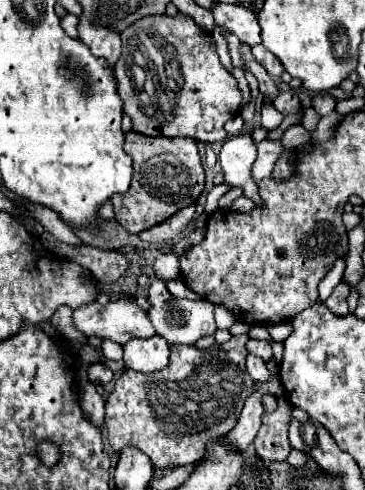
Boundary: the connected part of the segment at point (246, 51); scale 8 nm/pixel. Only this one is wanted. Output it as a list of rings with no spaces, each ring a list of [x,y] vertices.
[[[241,45],[241,57],[243,57],[243,61],[245,61],[245,65],[247,65],[247,69],[257,77],[257,81],[259,81],[259,91],[261,91],[261,95],[263,97],[267,97],[269,101],[273,101],[275,97],[277,97],[277,85],[273,83],[273,79],[269,77],[269,73],[261,67],[261,65],[257,65],[257,61],[253,61],[253,55],[251,55],[251,49],[249,49],[249,45]]]

